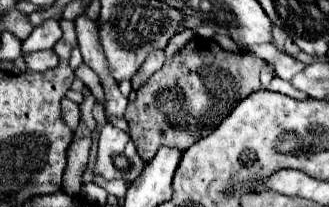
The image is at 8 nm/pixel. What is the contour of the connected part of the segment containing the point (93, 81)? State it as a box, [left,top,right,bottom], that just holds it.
[74,63,106,109]

